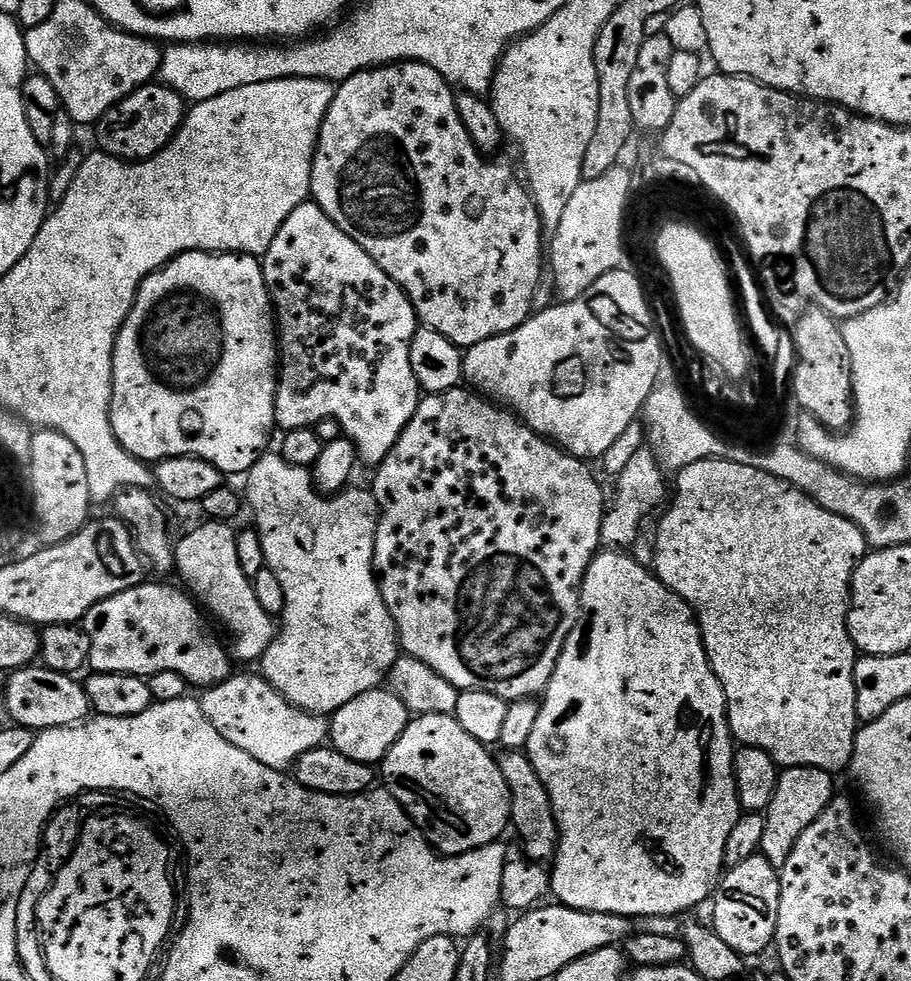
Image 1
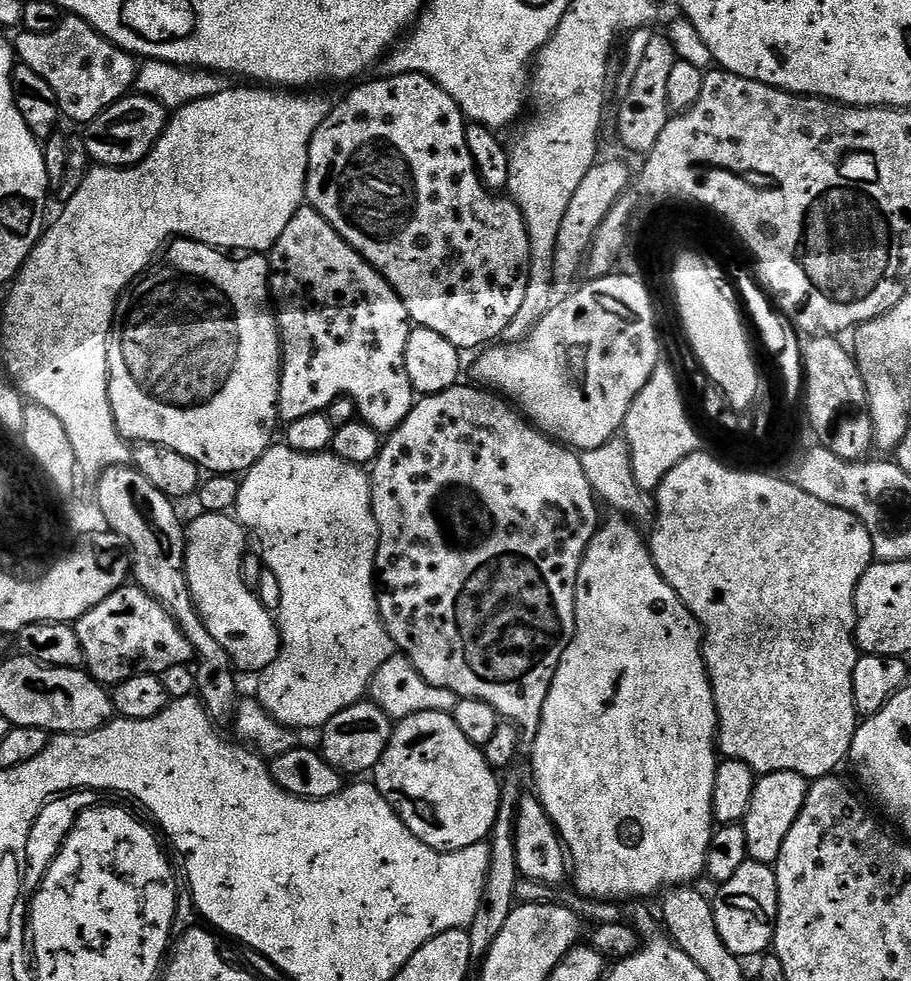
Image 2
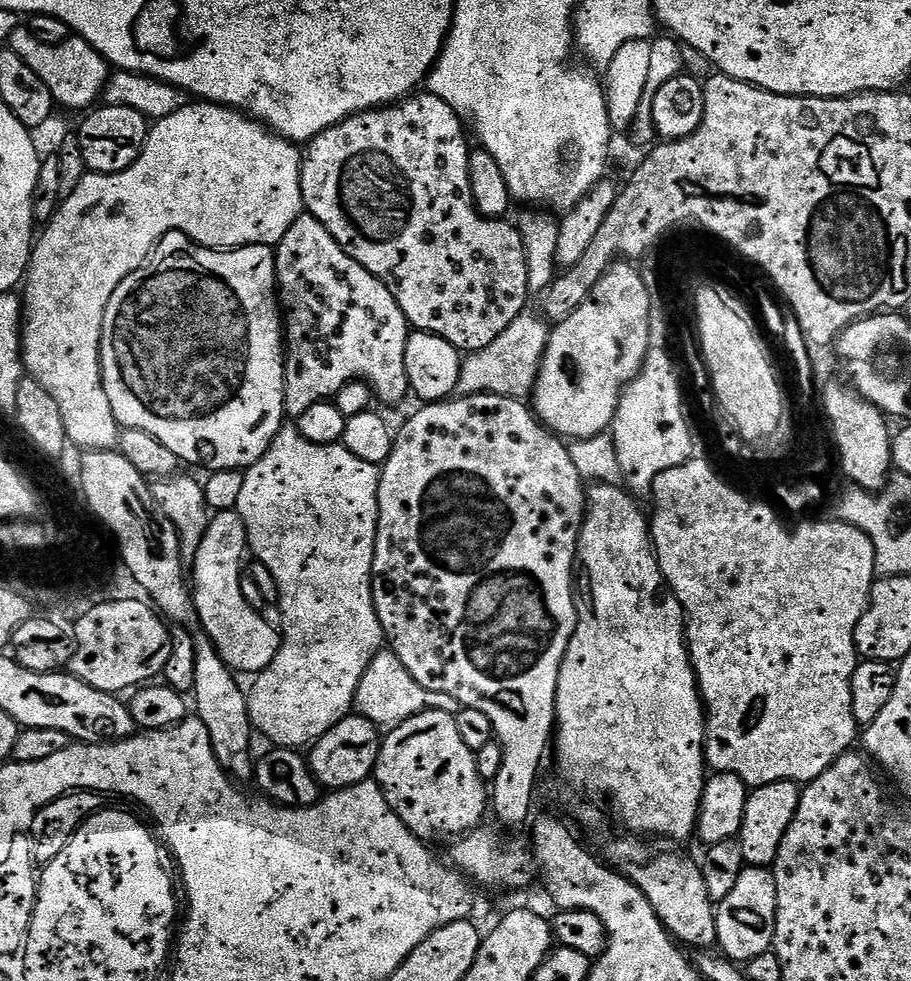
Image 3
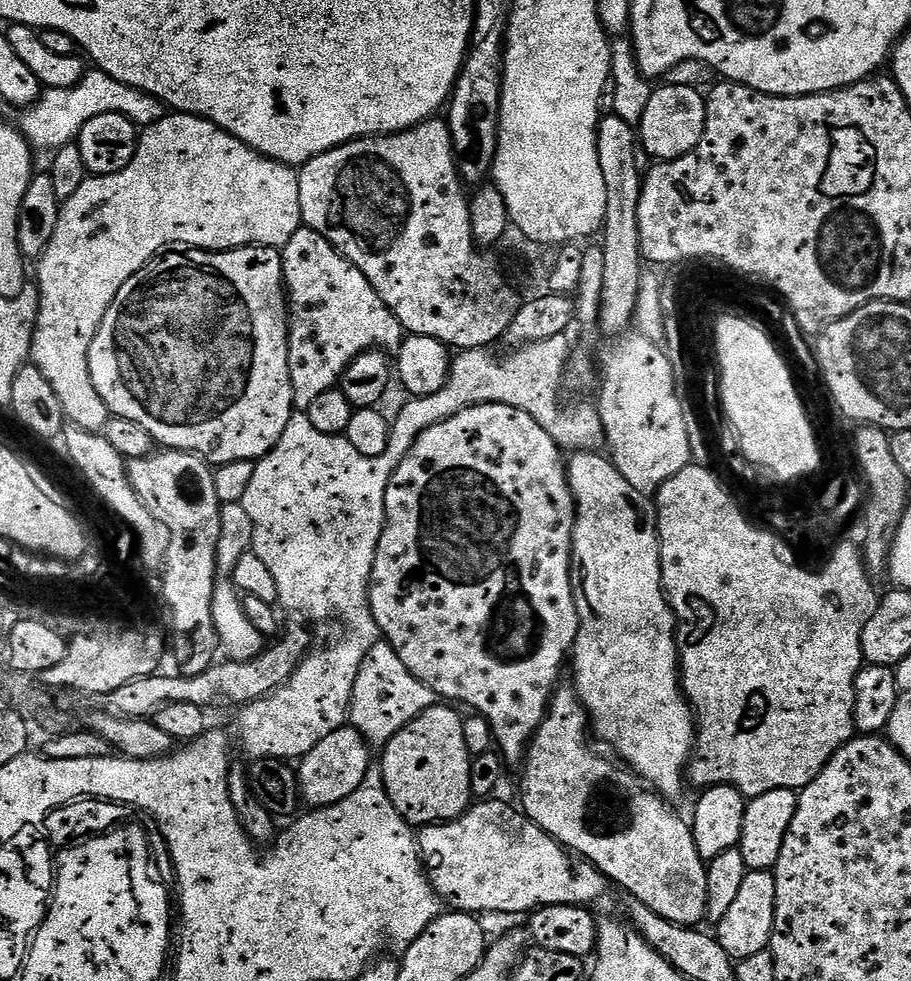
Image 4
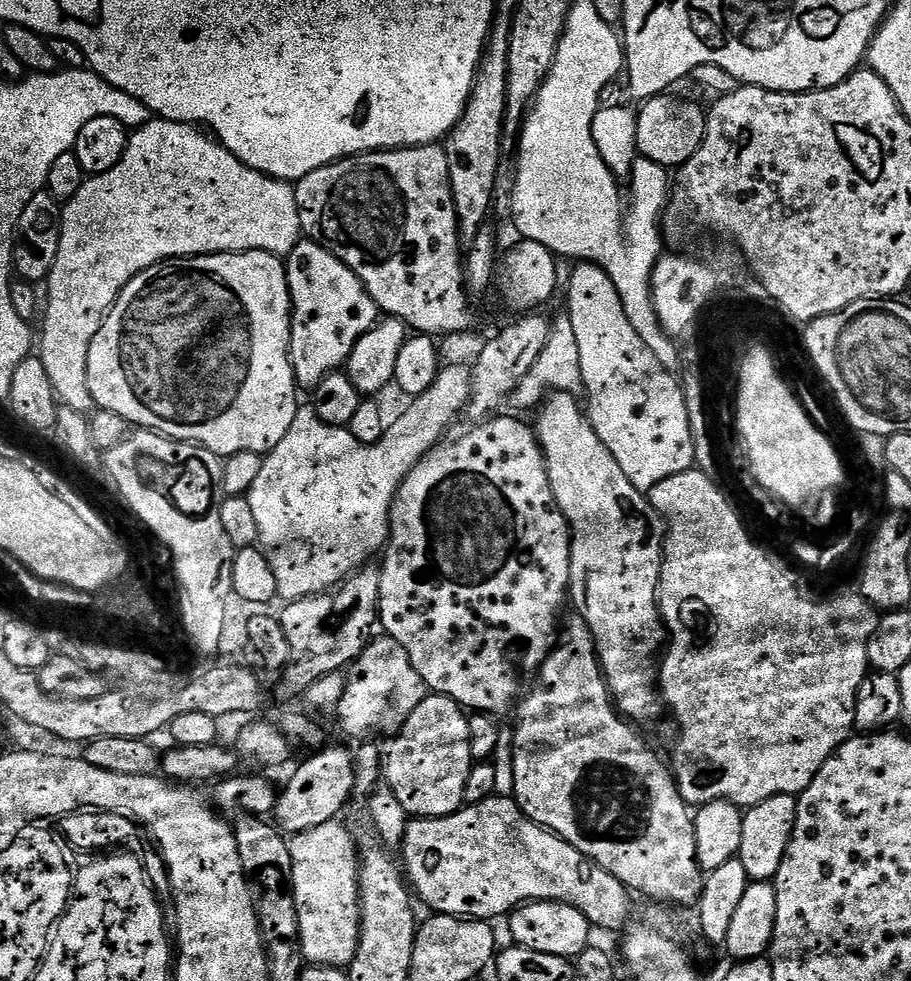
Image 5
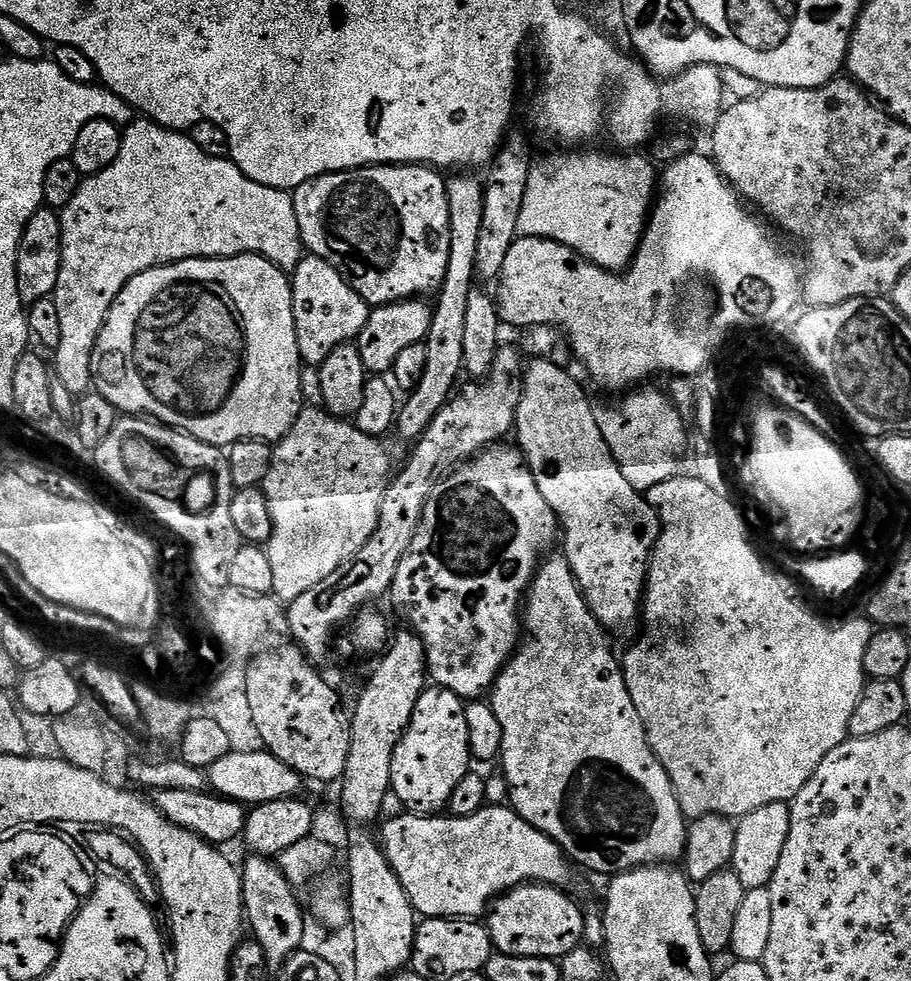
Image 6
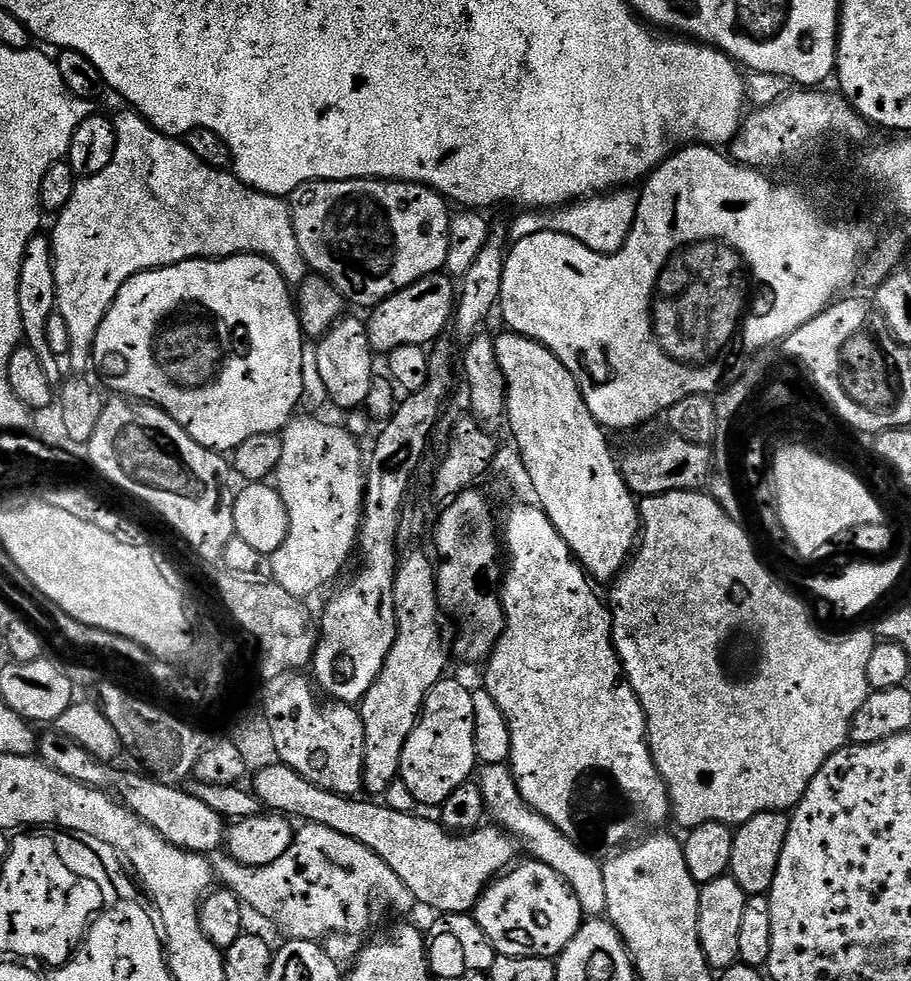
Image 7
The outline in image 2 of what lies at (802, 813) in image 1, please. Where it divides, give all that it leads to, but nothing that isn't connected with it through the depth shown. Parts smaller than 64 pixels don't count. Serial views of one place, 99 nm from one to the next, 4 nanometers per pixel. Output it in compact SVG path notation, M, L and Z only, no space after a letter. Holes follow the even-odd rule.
M765 772L757 779L748 813L744 815L742 821L749 860L775 865L776 859L780 857L782 842L786 842L786 834L790 834L790 826L794 826L806 802L809 787L809 781L805 776L793 772Z

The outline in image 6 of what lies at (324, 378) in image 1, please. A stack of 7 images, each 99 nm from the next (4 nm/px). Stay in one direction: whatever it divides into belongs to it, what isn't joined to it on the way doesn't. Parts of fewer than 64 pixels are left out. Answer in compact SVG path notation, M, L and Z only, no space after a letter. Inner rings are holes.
M305 255L290 274L292 309L301 361L308 366L319 366L330 358L338 346L355 341L362 326L366 326L370 305L322 258Z

